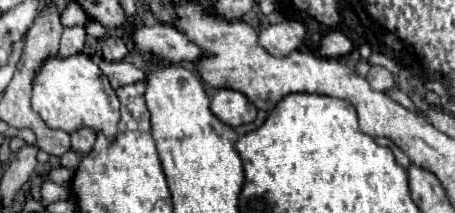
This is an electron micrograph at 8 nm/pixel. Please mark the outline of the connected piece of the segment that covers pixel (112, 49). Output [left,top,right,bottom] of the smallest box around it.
[102,36,128,62]

